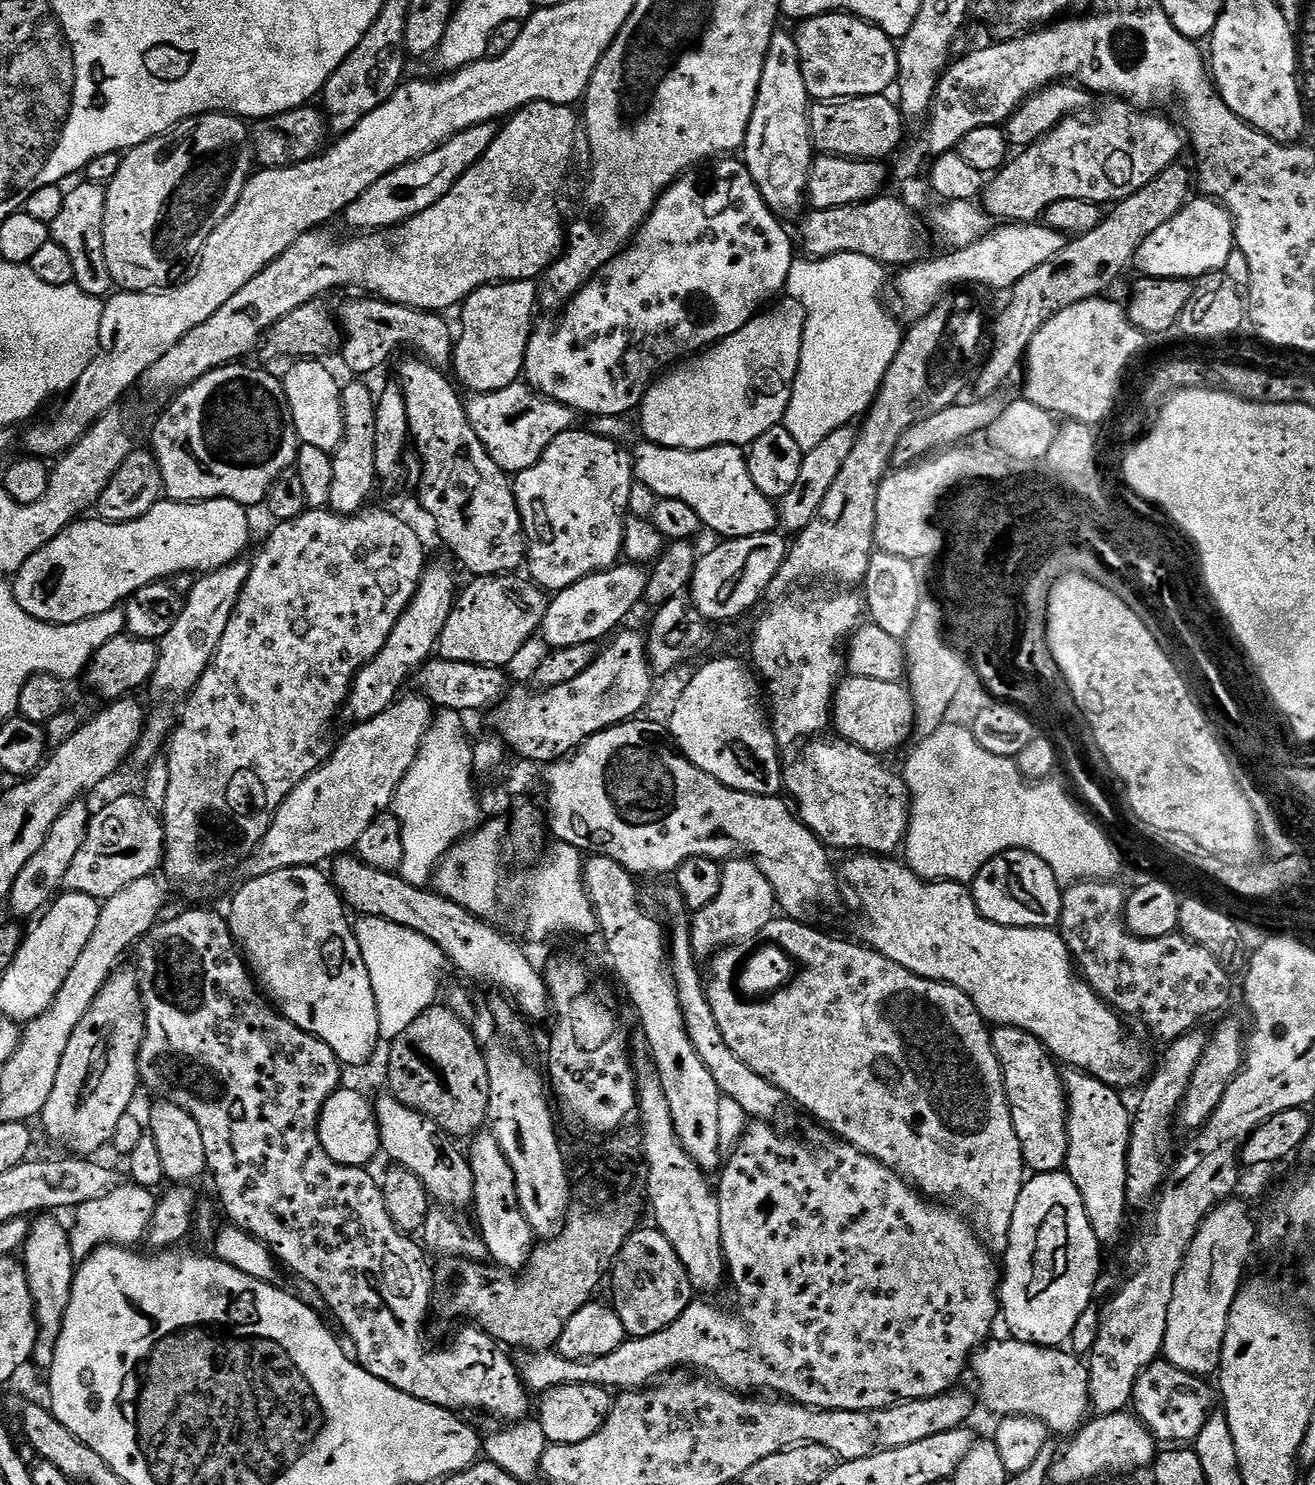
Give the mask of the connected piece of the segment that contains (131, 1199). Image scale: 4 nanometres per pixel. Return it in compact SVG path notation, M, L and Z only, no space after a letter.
M131 1182L121 1183L110 1194L100 1200L86 1202L75 1209L76 1225L71 1225L72 1253L77 1261L83 1262L95 1248L102 1248L105 1244L117 1246L136 1246L145 1239L148 1223L156 1209L157 1197L147 1188L140 1188Z

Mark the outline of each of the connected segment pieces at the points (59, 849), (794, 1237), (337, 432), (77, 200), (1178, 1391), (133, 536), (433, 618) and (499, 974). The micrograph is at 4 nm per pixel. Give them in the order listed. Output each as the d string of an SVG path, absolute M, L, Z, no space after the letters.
M77 802L71 804L60 815L58 822L54 822L50 834L46 834L46 842L42 842L42 850L38 850L38 854L34 854L34 858L30 858L30 862L22 866L22 874L18 874L14 882L10 897L10 909L12 908L14 915L35 917L43 913L56 899L58 893L64 888L66 870L70 870L70 862L74 862L78 850L82 850L82 842L86 842L89 819L90 808L88 812L84 802Z
M768 1122L749 1123L736 1147L731 1149L729 1156L732 1157L729 1160L727 1157L719 1173L720 1188L718 1184L716 1197L722 1222L722 1250L726 1276L730 1284L732 1280L732 1288L736 1291L740 1316L731 1316L720 1308L703 1308L699 1302L693 1302L686 1310L682 1310L677 1320L666 1326L666 1330L658 1330L658 1334L649 1336L625 1339L618 1350L602 1354L602 1358L567 1360L555 1350L521 1355L518 1369L529 1393L543 1394L558 1386L579 1384L593 1384L609 1390L639 1390L677 1370L695 1370L711 1378L721 1388L727 1388L729 1392L748 1394L756 1390L752 1388L769 1388L772 1391L769 1393L800 1404L803 1408L814 1408L822 1412L873 1412L879 1408L893 1408L904 1400L929 1400L957 1387L956 1379L963 1372L965 1375L972 1353L993 1335L992 1323L995 1320L997 1323L1001 1315L999 1286L1002 1272L997 1261L996 1264L992 1261L993 1253L980 1243L971 1223L959 1211L925 1198L897 1172L891 1172L885 1164L879 1164L874 1158L862 1154L862 1150L850 1146L850 1142L827 1130L814 1133L808 1141L795 1140L792 1136L779 1136L772 1127Z
M300 358L288 373L283 373L284 393L290 402L296 435L301 444L318 446L318 450L334 453L344 434L342 384L330 369L316 358Z
M81 182L77 188L68 188L64 194L62 211L50 225L51 239L66 250L74 265L74 282L86 294L107 297L114 285L106 266L104 249L104 219L106 218L106 188L103 183Z
M1157 1358L1145 1372L1140 1373L1132 1391L1131 1407L1157 1441L1164 1443L1165 1440L1168 1446L1184 1446L1195 1441L1213 1411L1214 1392L1208 1389L1208 1383L1207 1379L1191 1376L1186 1370L1178 1370L1167 1360Z
M160 499L142 518L112 524L99 518L81 518L68 525L58 538L46 542L20 567L14 576L14 591L18 606L34 618L48 624L77 624L83 620L101 618L106 611L121 607L129 596L148 584L167 581L179 572L207 574L237 563L248 548L249 509L233 500L198 500L181 502Z
M440 564L434 565L433 568L432 565L425 567L420 588L402 618L394 626L386 646L369 664L362 666L362 670L352 683L346 712L353 716L353 721L361 722L377 718L398 700L405 691L404 683L407 680L409 683L414 673L437 651L442 626L446 626L446 618L456 602L457 595L456 576L450 569L443 568Z
M355 854L335 857L332 866L330 879L336 891L340 893L340 899L344 901L345 905L353 913L356 911L356 914L360 916L382 918L386 922L394 922L398 926L406 926L410 930L430 938L444 951L447 963L451 967L453 964L462 975L469 976L472 980L481 980L482 983L489 984L492 988L501 988L502 991L508 992L504 993L507 999L529 1021L544 1020L547 1016L549 1019L550 997L541 969L538 970L532 965L531 958L510 937L503 936L496 928L491 928L490 925L492 924L487 919L480 919L474 913L471 913L470 910L463 908L457 902L448 900L435 890L423 892L418 885L411 884L408 880L403 880L403 875L374 870L374 866L366 866L366 862L362 862L360 857Z

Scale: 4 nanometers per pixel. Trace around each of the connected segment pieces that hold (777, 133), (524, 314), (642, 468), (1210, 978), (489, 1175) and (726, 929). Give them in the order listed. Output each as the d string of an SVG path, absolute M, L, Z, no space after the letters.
M777 30L770 38L770 50L762 66L762 82L758 86L754 114L744 139L742 159L766 206L780 218L806 204L808 171L814 159L812 138L808 135L809 107L810 97L806 82L802 82L796 37L791 31Z
M533 280L504 281L479 288L461 305L462 330L453 347L455 379L471 393L490 393L519 381L536 317L539 287Z
M640 442L635 448L632 461L635 479L650 486L658 498L678 498L678 502L686 502L686 506L691 506L698 514L701 525L707 531L709 528L717 532L717 537L746 538L766 534L777 527L777 505L754 486L748 458L741 445L719 444L713 448L686 450Z
M1083 880L1078 884L1069 884L1063 889L1064 900L1060 904L1060 922L1058 931L1063 938L1075 967L1084 983L1105 1000L1108 1007L1121 1017L1133 1020L1144 1028L1149 1028L1158 1039L1171 1042L1191 1032L1199 1020L1220 1012L1232 996L1233 977L1210 954L1202 950L1193 940L1173 934L1162 938L1142 938L1133 936L1124 923L1124 905L1126 892L1112 880Z
M481 1131L471 1144L472 1149L467 1149L466 1159L474 1178L472 1204L474 1209L476 1208L476 1220L480 1223L479 1234L486 1242L491 1263L495 1267L505 1268L507 1272L519 1274L532 1257L534 1237L522 1210L516 1207L518 1190L514 1170L510 1170L510 1162L506 1154L502 1154L502 1146L498 1146L491 1131Z
M732 858L722 868L722 890L710 906L699 909L690 920L692 949L698 958L711 958L722 948L750 940L759 934L777 915L776 894L760 872L755 859Z

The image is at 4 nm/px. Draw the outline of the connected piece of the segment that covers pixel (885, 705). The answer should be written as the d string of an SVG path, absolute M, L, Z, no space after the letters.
M849 675L841 679L832 699L832 724L840 731L837 732L839 739L856 744L878 757L902 747L908 735L913 735L915 722L912 696L900 682L878 682L878 678Z

